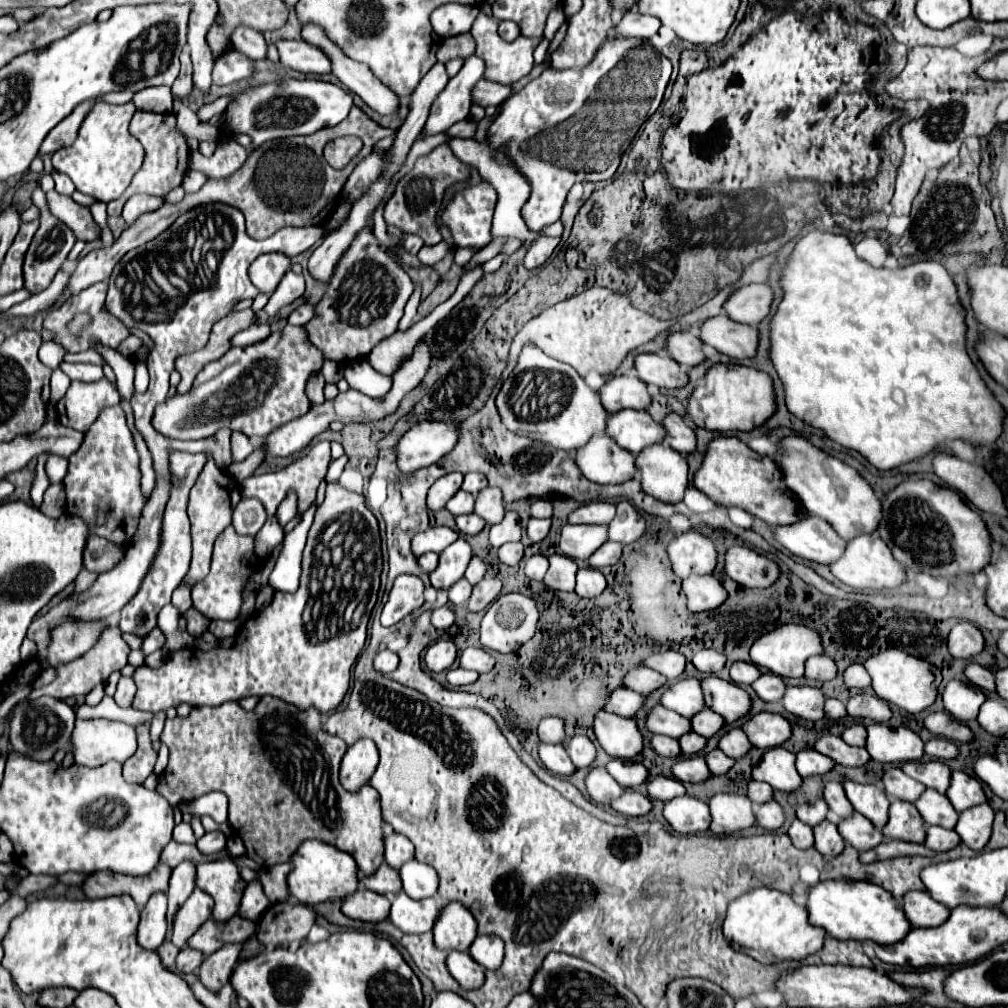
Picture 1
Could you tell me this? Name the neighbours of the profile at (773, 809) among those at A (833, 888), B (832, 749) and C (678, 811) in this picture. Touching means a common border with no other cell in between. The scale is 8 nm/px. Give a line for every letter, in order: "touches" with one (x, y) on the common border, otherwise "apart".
A: apart
B: apart
C: apart

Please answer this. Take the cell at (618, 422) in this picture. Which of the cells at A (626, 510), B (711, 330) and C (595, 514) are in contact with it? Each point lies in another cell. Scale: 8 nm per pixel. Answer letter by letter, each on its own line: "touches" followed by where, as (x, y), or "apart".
A: apart
B: apart
C: apart

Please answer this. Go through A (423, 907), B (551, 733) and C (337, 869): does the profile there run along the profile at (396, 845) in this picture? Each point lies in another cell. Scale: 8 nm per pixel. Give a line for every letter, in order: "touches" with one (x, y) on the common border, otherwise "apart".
A: apart
B: apart
C: apart

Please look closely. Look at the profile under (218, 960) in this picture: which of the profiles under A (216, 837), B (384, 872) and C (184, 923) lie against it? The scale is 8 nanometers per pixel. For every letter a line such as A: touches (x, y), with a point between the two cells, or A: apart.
A: apart
B: apart
C: apart

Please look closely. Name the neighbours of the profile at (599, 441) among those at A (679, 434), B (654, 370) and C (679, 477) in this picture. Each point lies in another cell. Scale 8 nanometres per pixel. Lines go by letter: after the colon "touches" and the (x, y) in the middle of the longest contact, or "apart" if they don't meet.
A: apart
B: apart
C: touches (635, 466)

